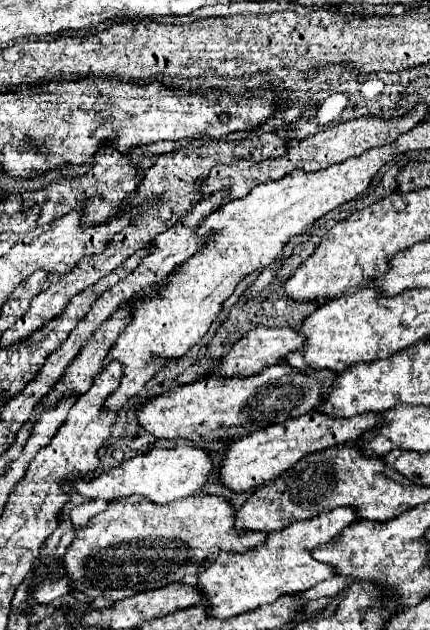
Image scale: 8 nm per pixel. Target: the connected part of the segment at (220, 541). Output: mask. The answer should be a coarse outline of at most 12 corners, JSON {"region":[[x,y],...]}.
{"region":[[223,496],[113,500],[75,532],[71,590],[123,600],[201,574],[237,530]]}

